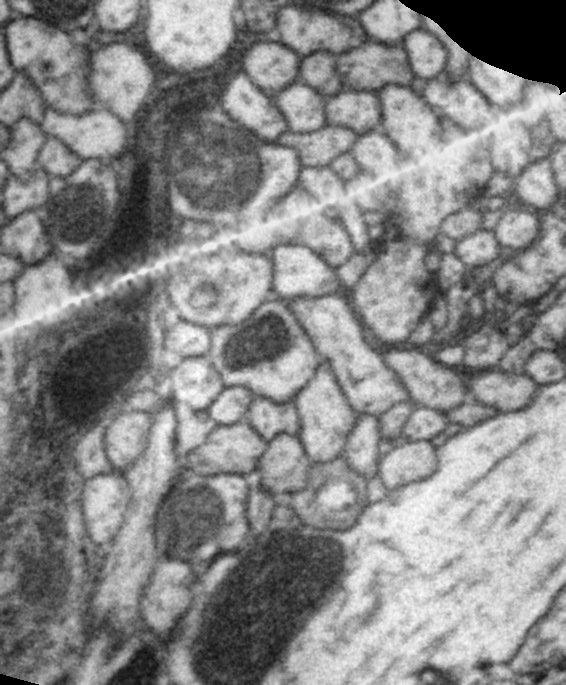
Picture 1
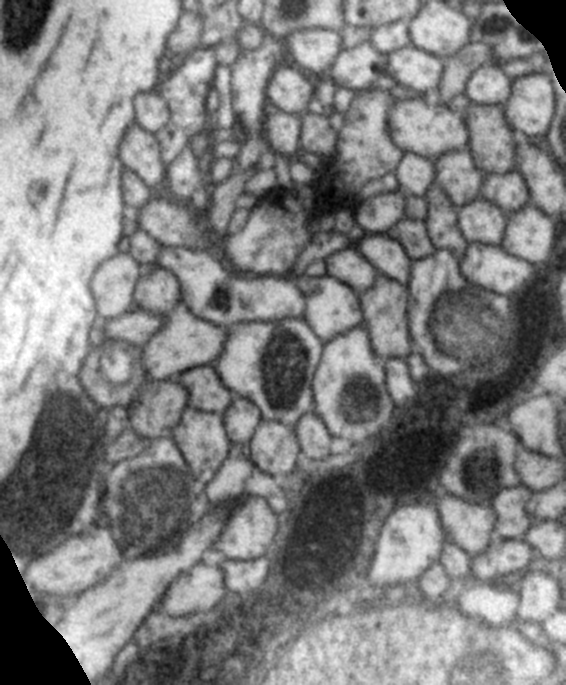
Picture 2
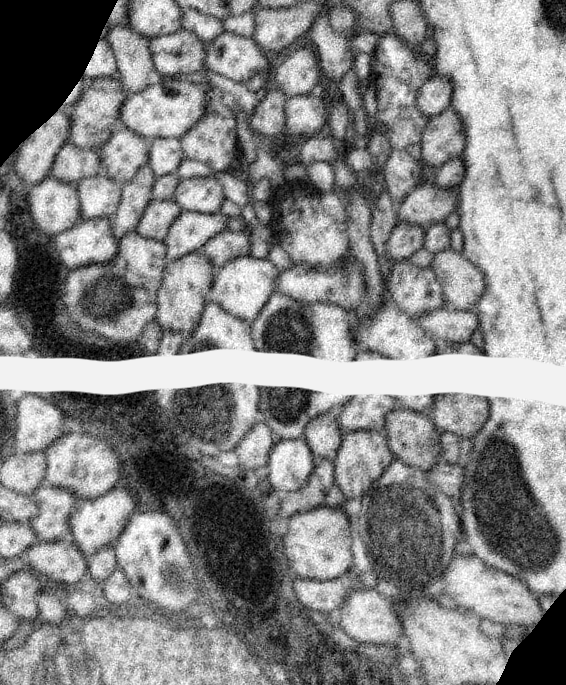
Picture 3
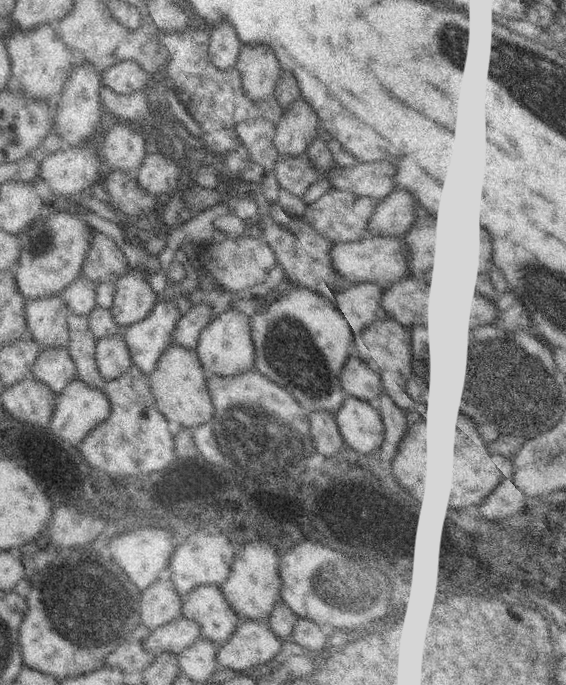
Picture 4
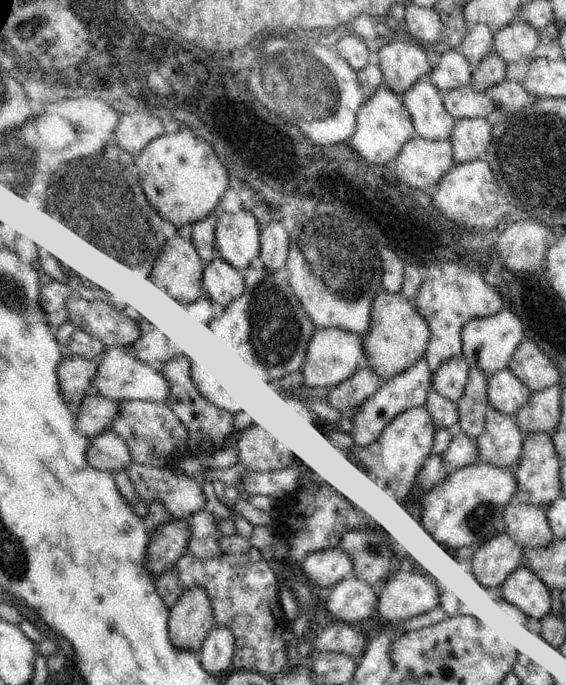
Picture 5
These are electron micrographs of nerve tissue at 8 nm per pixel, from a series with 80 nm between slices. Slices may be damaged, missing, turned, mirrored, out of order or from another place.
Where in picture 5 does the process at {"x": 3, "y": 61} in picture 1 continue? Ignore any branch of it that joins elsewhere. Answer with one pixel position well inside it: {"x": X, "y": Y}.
{"x": 546, "y": 78}

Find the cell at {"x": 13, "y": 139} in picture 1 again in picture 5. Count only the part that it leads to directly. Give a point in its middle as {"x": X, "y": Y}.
{"x": 463, "y": 101}

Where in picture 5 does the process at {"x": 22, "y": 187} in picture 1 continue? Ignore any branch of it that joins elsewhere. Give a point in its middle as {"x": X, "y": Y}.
{"x": 429, "y": 119}

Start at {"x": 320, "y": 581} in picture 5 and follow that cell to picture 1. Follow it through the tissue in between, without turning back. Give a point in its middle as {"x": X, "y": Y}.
{"x": 480, "y": 249}

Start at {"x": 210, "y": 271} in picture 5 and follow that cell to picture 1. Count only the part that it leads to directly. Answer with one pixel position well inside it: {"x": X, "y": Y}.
{"x": 231, "y": 407}

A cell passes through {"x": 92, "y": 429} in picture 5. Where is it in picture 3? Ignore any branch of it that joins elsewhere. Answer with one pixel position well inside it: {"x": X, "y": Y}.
{"x": 455, "y": 329}

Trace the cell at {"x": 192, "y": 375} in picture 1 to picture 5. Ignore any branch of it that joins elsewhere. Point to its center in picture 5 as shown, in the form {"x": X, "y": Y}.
{"x": 237, "y": 241}

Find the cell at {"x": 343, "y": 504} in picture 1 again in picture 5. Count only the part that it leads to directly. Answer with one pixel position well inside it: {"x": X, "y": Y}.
{"x": 75, "y": 373}

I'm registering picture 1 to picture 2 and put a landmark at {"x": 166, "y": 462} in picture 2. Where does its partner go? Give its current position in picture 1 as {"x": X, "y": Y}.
{"x": 226, "y": 493}

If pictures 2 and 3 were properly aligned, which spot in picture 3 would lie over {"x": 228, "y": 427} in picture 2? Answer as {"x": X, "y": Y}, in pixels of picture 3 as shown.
{"x": 331, "y": 445}

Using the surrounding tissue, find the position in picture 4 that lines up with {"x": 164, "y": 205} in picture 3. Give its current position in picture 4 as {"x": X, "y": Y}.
{"x": 109, "y": 338}

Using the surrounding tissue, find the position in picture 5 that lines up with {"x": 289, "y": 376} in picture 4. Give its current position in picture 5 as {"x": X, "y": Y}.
{"x": 289, "y": 304}

